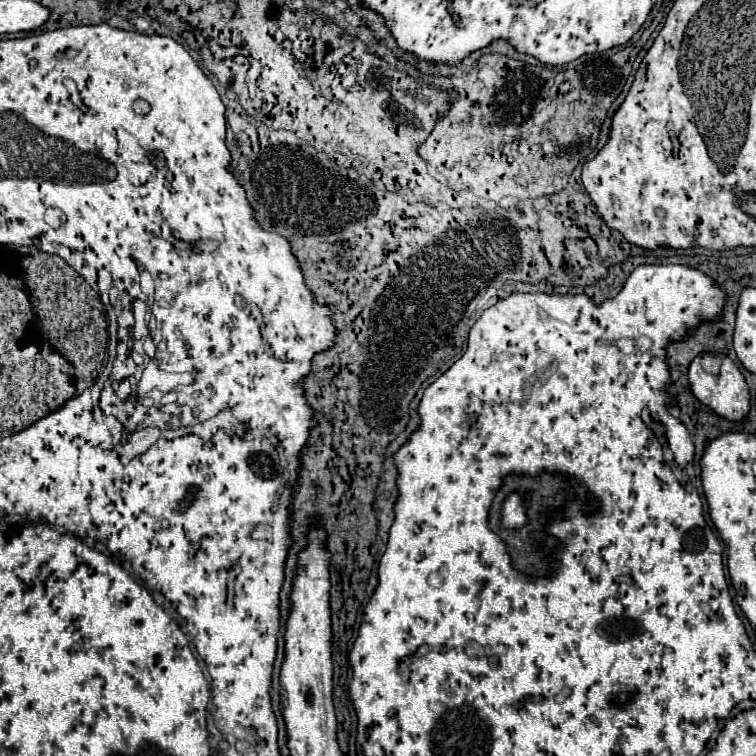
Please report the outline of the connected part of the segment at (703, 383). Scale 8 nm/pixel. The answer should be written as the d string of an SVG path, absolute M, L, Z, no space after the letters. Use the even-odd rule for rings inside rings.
M699 357L693 359L689 367L689 385L693 395L707 407L711 407L719 417L741 423L749 413L749 389L739 371L739 367L723 357L721 373L717 377L703 371Z

